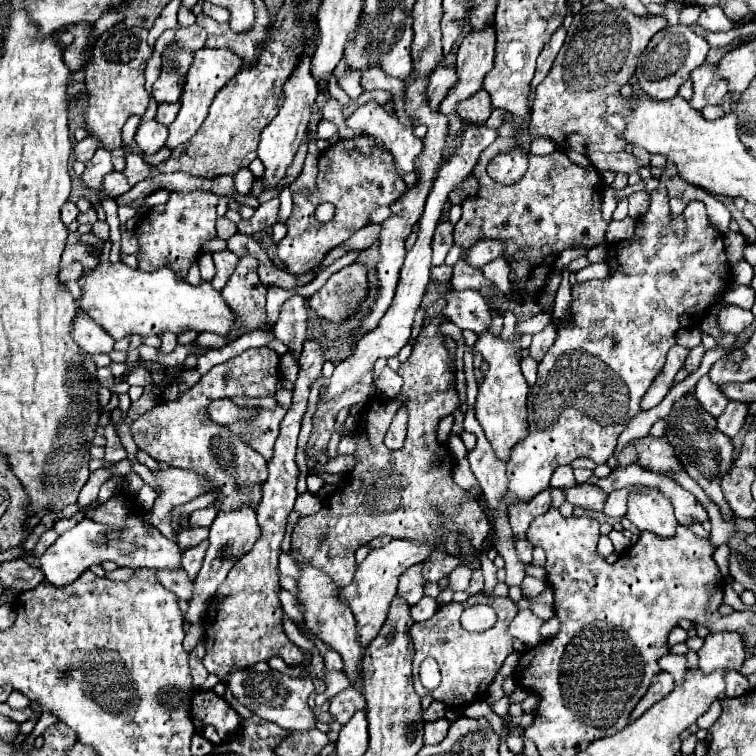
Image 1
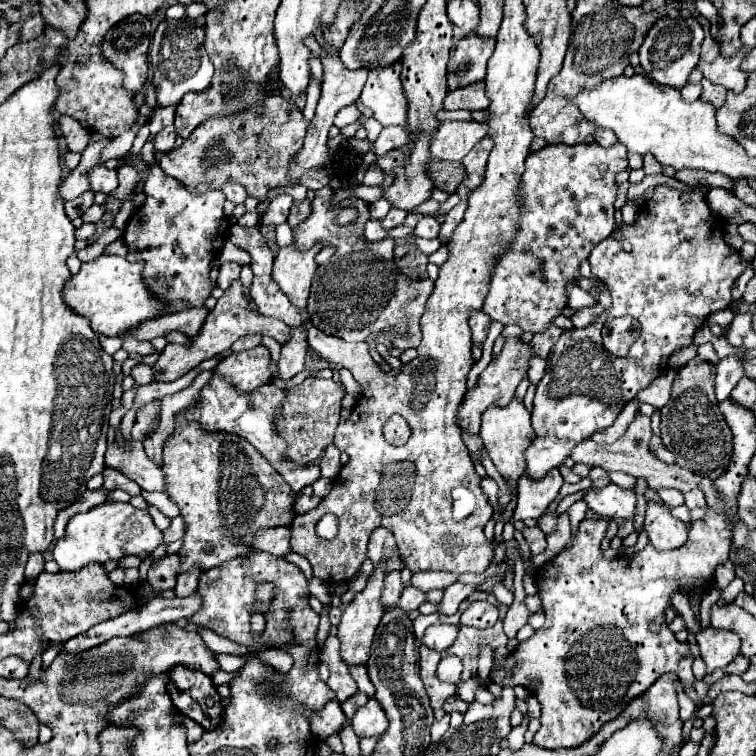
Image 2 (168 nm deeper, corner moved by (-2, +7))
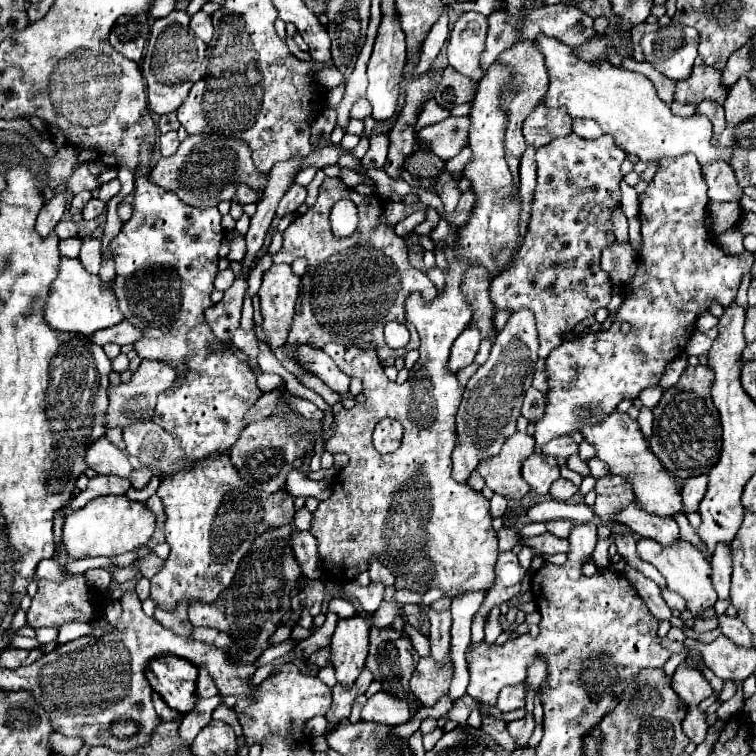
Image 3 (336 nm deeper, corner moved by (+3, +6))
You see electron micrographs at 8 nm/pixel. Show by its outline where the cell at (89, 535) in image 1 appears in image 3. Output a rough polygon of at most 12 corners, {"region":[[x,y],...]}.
{"region":[[101,496],[65,518],[73,558],[145,546],[155,514]]}

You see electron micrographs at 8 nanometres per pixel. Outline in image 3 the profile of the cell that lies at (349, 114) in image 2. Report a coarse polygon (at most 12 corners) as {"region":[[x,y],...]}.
{"region":[[359,98],[351,108],[351,118],[371,116],[367,98]]}

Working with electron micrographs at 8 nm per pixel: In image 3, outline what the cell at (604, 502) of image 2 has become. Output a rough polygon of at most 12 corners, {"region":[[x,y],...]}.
{"region":[[623,508],[617,520],[661,546],[679,540],[675,518]]}

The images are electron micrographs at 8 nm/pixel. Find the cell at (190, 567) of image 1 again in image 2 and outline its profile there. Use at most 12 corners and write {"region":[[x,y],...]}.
{"region":[[198,567],[180,573],[174,587],[178,597],[194,593],[198,587]]}

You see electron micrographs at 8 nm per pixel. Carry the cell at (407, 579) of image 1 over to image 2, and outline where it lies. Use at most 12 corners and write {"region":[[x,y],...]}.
{"region":[[400,571],[388,573],[382,593],[386,607],[398,603],[404,589]]}

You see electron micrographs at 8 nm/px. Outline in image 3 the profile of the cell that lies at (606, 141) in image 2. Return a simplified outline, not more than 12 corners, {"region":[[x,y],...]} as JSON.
{"region":[[573,120],[581,138],[599,138],[603,130],[593,120]]}

